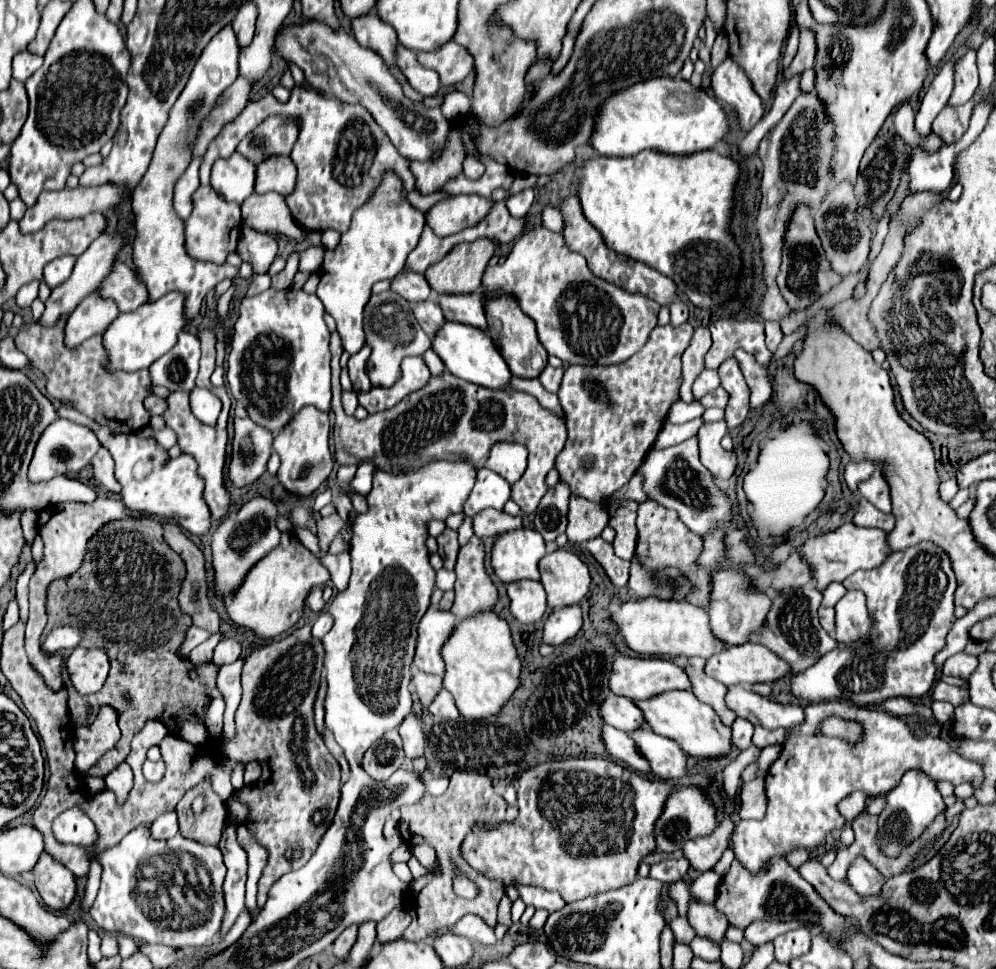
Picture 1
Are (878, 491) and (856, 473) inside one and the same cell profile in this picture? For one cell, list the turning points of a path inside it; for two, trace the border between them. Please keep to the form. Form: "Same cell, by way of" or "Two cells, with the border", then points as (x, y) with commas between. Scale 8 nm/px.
Two cells, with the border (858, 493), (859, 484), (861, 482), (867, 481), (868, 477), (872, 476), (872, 473), (874, 472), (873, 464)

